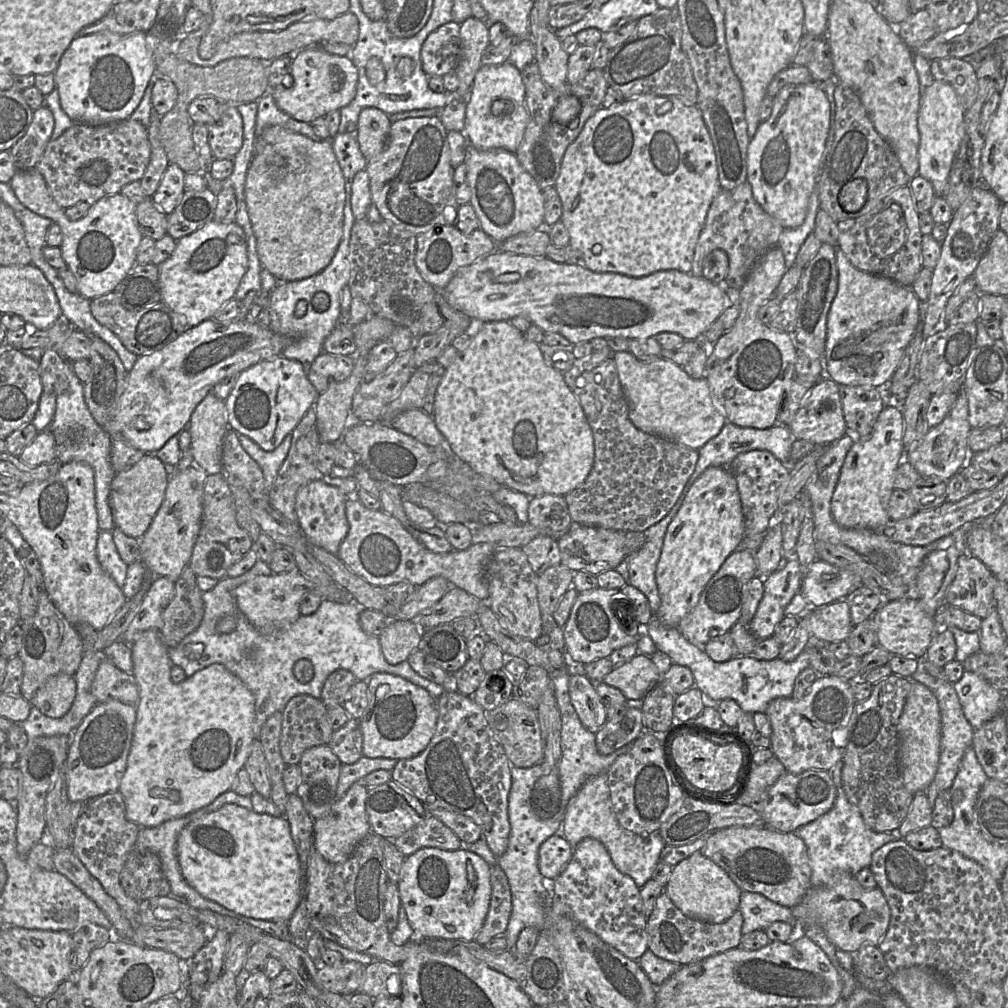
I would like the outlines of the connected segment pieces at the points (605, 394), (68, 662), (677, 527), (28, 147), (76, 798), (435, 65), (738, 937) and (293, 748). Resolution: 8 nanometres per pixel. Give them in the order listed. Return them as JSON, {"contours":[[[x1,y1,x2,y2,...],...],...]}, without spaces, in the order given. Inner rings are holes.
{"contours":[[[613,357,591,371,584,371,581,380,574,393,593,432,595,457,585,481,564,496,573,524,644,532,664,518,675,505,695,470,698,450,644,433,635,427,629,418,628,402]],[[40,590,38,607,35,614,19,623,23,631,22,647,18,656,23,662,23,680,21,695,28,702,32,701,39,687,50,677,58,674,74,676,85,651,75,626,70,624,58,610,45,590]],[[725,467,707,468,693,483,667,527,655,574,661,604,654,618,668,627,677,627,744,536,744,515,735,477]],[[46,105,34,111,28,131,10,150,18,170,36,167,51,140,54,127,54,115]],[[109,700,96,704,71,735,65,761,70,802,86,802,116,792,124,775,136,721,136,705]],[[450,21,431,32,421,49,422,69,428,77,455,71,461,52,460,24]],[[664,890,657,898,652,913,647,917,648,949,660,958,686,965,739,947,743,936,742,925,743,916,739,909,722,923,709,923,688,917,671,901]],[[306,694,295,696,282,713,280,751,287,766,299,764,302,755,309,748,329,745,334,731,328,721,328,709,320,699]]]}

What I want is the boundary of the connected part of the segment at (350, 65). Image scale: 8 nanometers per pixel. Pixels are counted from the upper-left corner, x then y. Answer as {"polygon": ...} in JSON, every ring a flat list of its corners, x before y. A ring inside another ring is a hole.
{"polygon":[[321,45,299,50,292,57,290,75,293,86,286,88,282,84,269,89,277,107,297,121,310,123,327,113,340,110,350,104,356,95,358,69,348,56,338,56,326,52]]}

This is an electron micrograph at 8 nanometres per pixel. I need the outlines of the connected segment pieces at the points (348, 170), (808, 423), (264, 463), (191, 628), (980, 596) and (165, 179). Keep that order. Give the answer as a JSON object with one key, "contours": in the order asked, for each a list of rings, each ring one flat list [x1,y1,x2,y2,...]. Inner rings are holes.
{"contours":[[[357,131,337,133,331,140,337,162,345,181,345,201,351,195,354,176,366,168,368,161,363,156,357,140]],[[830,378,819,379,802,400,788,428,796,440,807,440,816,446,828,446,841,439,847,433,847,425,842,411,839,385]],[[291,433,288,434,283,442,272,451,263,450,258,444,243,434,237,435,243,449,260,467,265,488,269,491,289,452,292,441]],[[188,565,175,582,175,594,172,601,162,613,163,626,159,634,168,648,177,646,187,635,194,632,204,616,202,591,199,589,197,576]],[[961,554,953,582,946,591,946,604,985,619,993,608,997,578,979,559]],[[170,164,151,197,156,206,166,215,171,214,183,198,185,175,186,173,179,166]]]}

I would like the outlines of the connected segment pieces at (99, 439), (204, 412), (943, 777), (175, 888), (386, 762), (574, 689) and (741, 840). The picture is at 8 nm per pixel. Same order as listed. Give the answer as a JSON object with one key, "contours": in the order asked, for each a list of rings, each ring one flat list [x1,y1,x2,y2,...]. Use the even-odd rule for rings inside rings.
{"contours":[[[71,364,68,389,57,395,56,410,49,430,56,440,56,458,61,464,73,461,85,462,94,470,95,501,100,531,113,531,115,528,112,511,109,505,111,482,117,474,110,461,111,439,97,424,84,397,84,384,77,377]],[[209,392,193,411,186,429,191,435,194,465,207,475,221,473,224,438,230,430,225,401]],[[917,658,919,666,910,677,912,681,917,681,927,686,937,699,940,716,941,716,941,741,940,741,940,757,937,773,932,783,928,786,925,794,929,804,934,807,935,799,938,794,946,789,950,789,957,775,960,761,967,748,972,746,974,728,966,719,958,695,953,686,954,683,949,680,940,680,931,676,924,668,923,658]],[[201,808,183,817,167,820,156,827,140,827,138,837,134,845,134,850,151,851,151,852,156,853,159,856,161,860,162,871,171,887,171,891,169,895,172,895,179,899,183,899,190,906,192,906,193,908,197,910,210,910,221,915,234,917,234,918,244,921,244,919,247,919,246,916,237,914,236,912,228,910,222,905,203,897,186,881,186,879,183,877,181,873,181,868,179,865,177,848,176,848,177,837,179,833,181,832,181,830,189,822,197,818,200,818,201,816,203,816,203,813,205,813,205,809]],[[361,757,354,764,342,764,336,791,337,799,344,796,355,782,363,781,373,771,392,771,398,761,397,759]],[[568,664,571,702,583,726,596,734,607,722,607,707,602,703,596,683,585,673,583,666]],[[766,825,731,826,712,832,706,845,699,852,723,868,741,890,760,893,782,906,791,908,795,926,822,927,837,949,854,954,866,944,877,946,888,929,891,910,880,888,865,889,855,876,847,872,836,873,836,882,832,885,811,886,807,847,794,832,780,832]]]}

